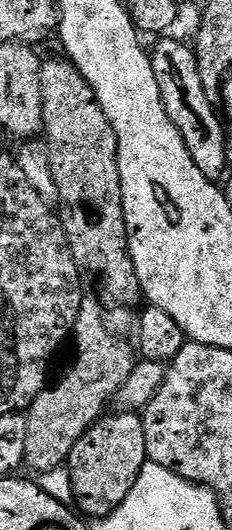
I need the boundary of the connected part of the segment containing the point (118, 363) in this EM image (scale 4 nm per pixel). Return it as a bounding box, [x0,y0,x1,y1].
[23,298,137,473]

